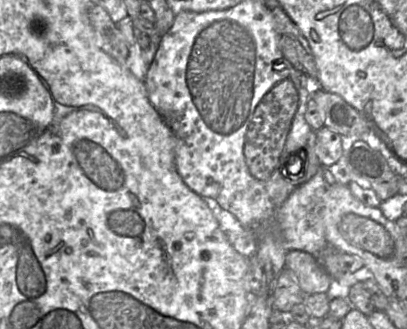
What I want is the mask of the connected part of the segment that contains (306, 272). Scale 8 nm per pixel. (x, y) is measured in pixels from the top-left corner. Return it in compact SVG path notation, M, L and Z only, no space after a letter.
M290 250L285 257L285 267L293 273L306 295L328 291L332 278L312 254Z

